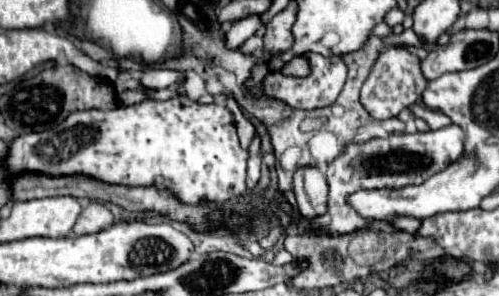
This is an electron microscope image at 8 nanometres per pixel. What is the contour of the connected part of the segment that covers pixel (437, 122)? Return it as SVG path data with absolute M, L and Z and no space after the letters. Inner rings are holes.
M418 103L410 105L410 111L414 113L414 117L424 119L424 121L430 125L430 129L442 129L442 127L448 127L448 125L452 123L444 113L440 113L440 111L432 111L432 109L426 109L426 107L418 105Z

